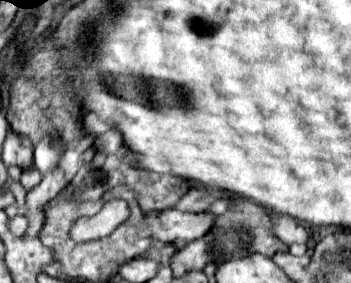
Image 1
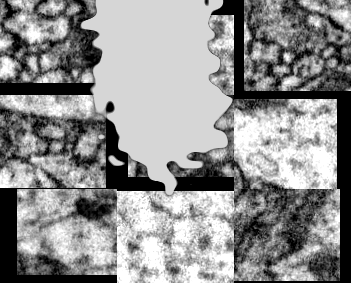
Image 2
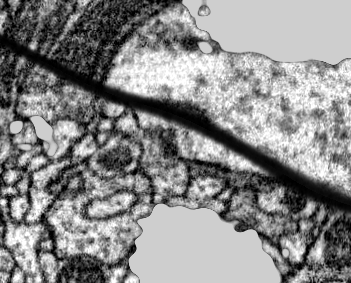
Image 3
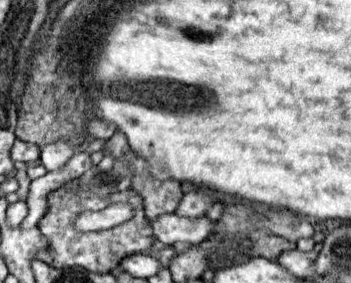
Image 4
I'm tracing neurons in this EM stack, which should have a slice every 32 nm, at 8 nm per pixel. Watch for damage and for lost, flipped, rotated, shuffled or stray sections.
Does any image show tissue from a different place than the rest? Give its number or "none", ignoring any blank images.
none

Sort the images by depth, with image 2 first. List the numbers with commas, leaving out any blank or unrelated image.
2, 1, 4, 3

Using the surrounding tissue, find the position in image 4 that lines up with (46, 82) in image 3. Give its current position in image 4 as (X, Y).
(44, 108)

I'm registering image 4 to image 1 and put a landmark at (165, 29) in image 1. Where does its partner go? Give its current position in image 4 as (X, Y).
(157, 34)

